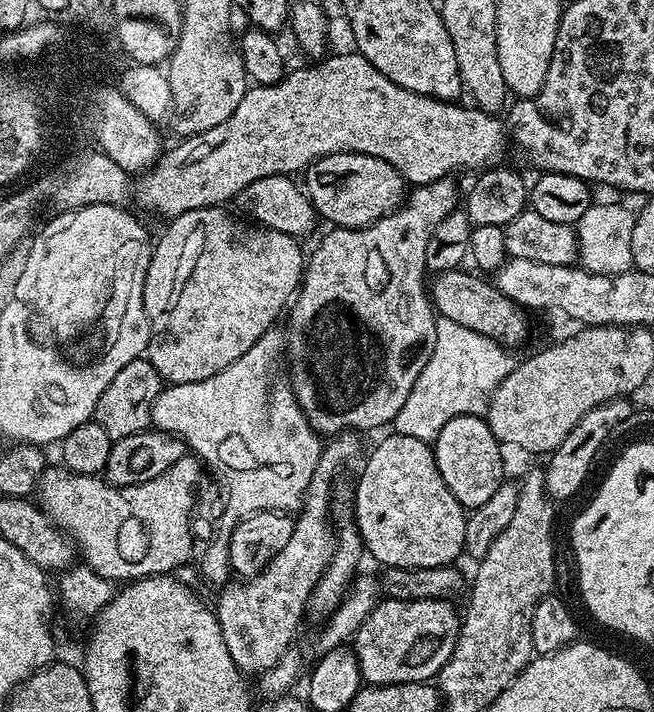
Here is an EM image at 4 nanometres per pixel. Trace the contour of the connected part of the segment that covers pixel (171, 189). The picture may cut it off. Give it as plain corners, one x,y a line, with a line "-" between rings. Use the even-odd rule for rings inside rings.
355,50
349,52
340,52
337,56
333,54
325,55
323,58
317,59
307,68
301,66
291,69
285,74
280,81
272,85
256,84
249,87
244,93
242,102
238,102
238,110
234,110
234,114
230,114
230,118
226,118
226,122
222,122
222,126
214,126
210,130
206,130
197,136
189,136
179,141
177,148
172,148
163,153
160,159
156,161
139,177
140,180
140,200
152,212
157,212
160,216
168,216
167,218
175,218
181,216
183,212
190,210
202,210
203,208
218,208
227,205
229,202
235,201
236,196
246,190
246,186
250,186
250,182
258,182
258,178
270,178
271,176
292,176
300,174
307,169
309,164
313,164
318,158
329,156
335,152
357,152
358,154
366,154
374,158
382,158
382,162
390,162
390,166
394,166
404,175
405,181
409,185
419,186
422,184
433,184
436,180
442,180
453,175
455,168
476,168
483,169
485,166
491,165
492,160
504,148
504,140
506,144
506,124
499,115
485,112
482,108
469,106
463,108
463,103
449,102
446,100
436,100
432,96
423,96
422,94
414,94
410,90
406,90
402,86
398,86
394,82
390,82
390,78
386,78
386,74
382,74
374,66
370,66
370,62
366,62
366,58

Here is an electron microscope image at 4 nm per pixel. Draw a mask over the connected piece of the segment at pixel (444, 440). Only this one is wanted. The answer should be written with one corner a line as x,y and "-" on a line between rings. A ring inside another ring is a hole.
479,416
450,418
434,442
434,451
442,482
450,486
450,494
454,494
466,510
482,506
482,502
487,502
494,490
505,483
504,456
500,453
502,445
490,430
487,419

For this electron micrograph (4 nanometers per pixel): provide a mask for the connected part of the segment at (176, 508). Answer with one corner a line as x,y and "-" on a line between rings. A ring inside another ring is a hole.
185,454
150,482
116,488
100,476
48,466
39,478
35,495
56,527
78,545
83,563
107,580
131,582
143,576
175,573
179,564
191,558
192,507
196,504
200,468
201,461
195,455

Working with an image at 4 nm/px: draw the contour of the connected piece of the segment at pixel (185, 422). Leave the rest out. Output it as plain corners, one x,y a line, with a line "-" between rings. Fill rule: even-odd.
276,326
268,328
266,334
262,334
262,338
258,338
258,342
254,342
254,346
250,346
238,362
230,362
226,370
210,378
202,378
202,382
168,384
158,394
152,407
152,424
159,431
183,440
207,467
209,464
212,468
221,468
220,476
224,479
228,505
220,516
216,536
204,556
204,568
217,586
223,585
232,572
229,540
236,524
253,512
295,513
304,502
310,478
318,466
322,437
310,426
308,416
296,401
290,372
286,367
286,336
278,329

